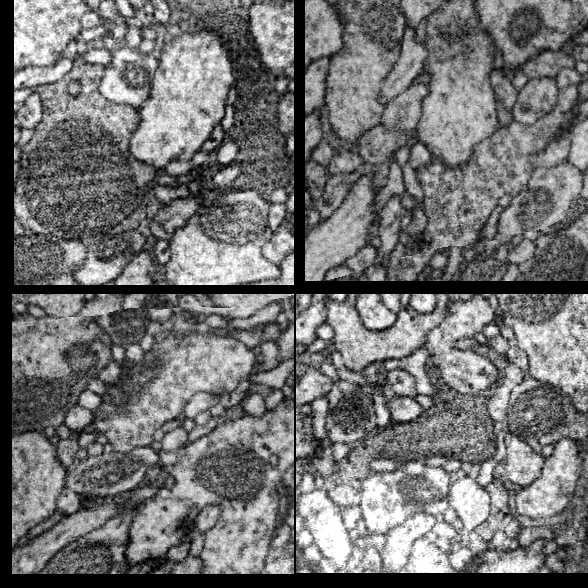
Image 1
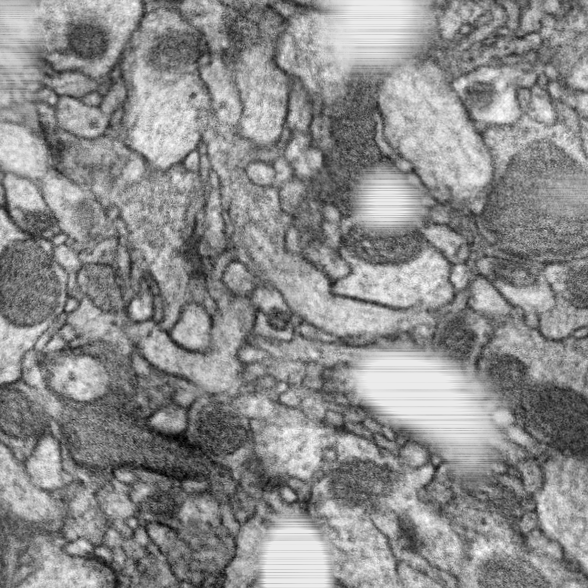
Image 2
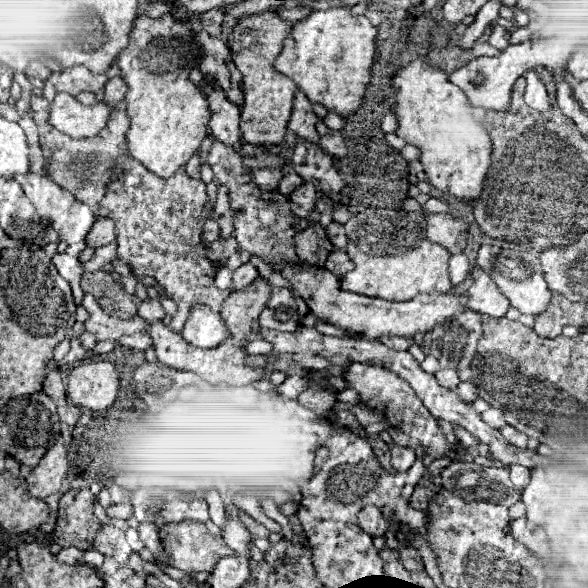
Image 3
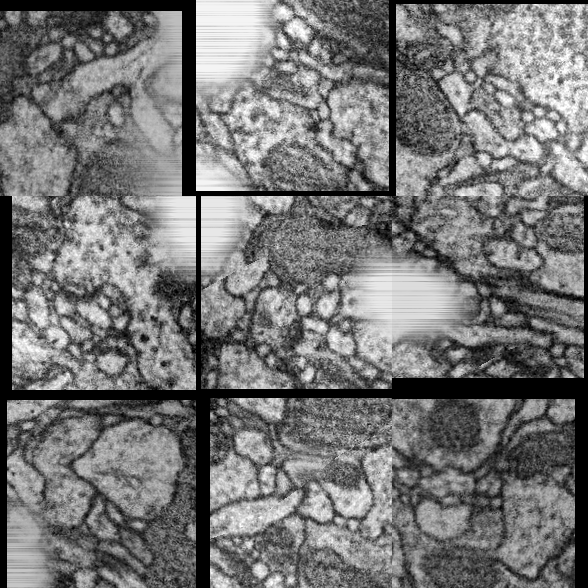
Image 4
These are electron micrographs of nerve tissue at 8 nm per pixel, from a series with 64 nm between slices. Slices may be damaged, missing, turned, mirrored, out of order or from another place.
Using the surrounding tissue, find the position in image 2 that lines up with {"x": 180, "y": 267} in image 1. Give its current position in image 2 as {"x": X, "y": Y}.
{"x": 437, "y": 287}

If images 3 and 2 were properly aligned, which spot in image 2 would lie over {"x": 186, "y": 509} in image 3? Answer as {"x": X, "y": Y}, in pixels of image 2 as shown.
{"x": 194, "y": 511}

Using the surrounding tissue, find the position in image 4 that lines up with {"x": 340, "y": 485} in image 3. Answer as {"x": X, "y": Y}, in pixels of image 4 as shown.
{"x": 161, "y": 287}

